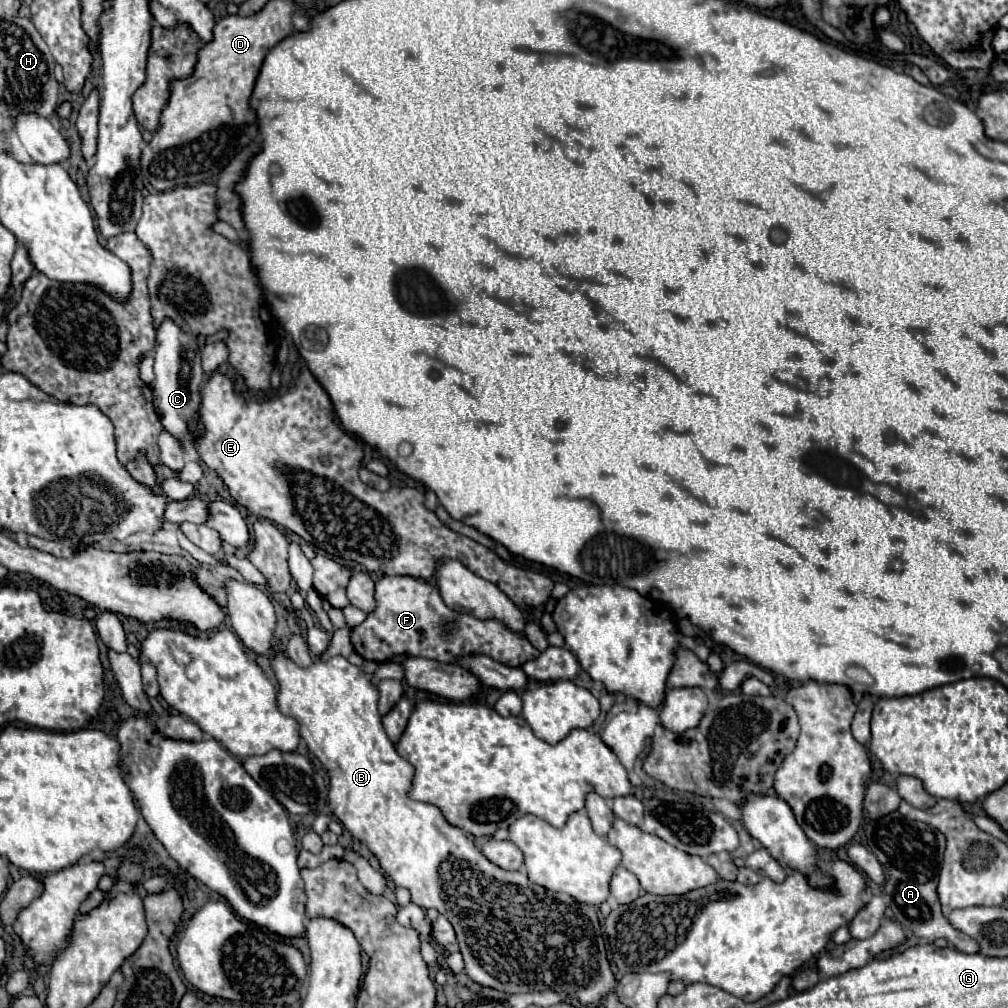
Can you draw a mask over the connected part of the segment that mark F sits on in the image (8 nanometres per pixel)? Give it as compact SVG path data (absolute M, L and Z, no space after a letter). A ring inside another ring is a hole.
M380 577L376 581L374 599L376 599L376 609L372 613L368 613L364 623L360 623L358 627L352 627L352 635L350 635L354 651L366 661L386 663L386 661L390 661L390 655L412 655L412 657L426 657L426 659L434 659L434 661L442 661L442 663L454 663L456 659L468 657L468 655L474 653L474 655L488 655L490 659L494 659L498 663L504 663L508 667L522 667L526 661L536 659L540 655L528 643L528 639L508 631L500 621L480 621L480 619L476 619L472 615L462 615L458 621L454 621L454 613L442 601L438 587L432 585L432 583L424 583L422 579L414 579L414 577ZM448 619L454 621L456 633L446 639L446 637L442 637L442 625Z

